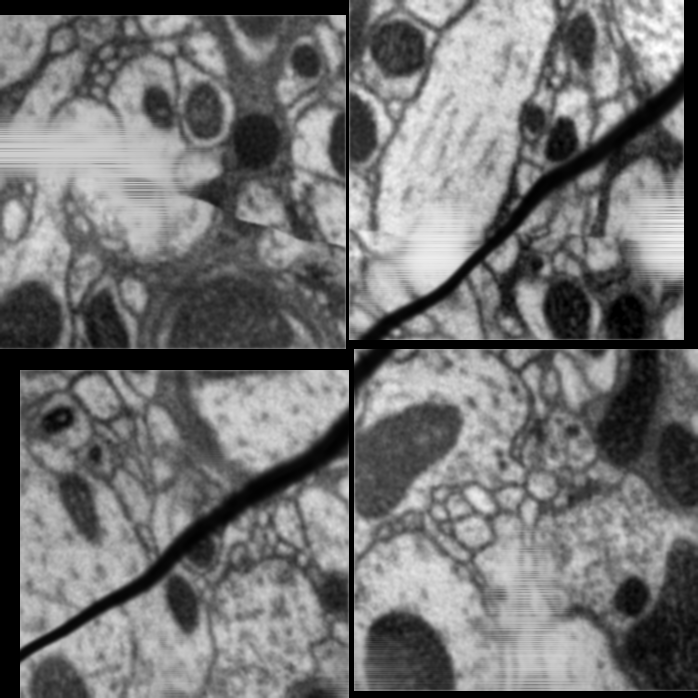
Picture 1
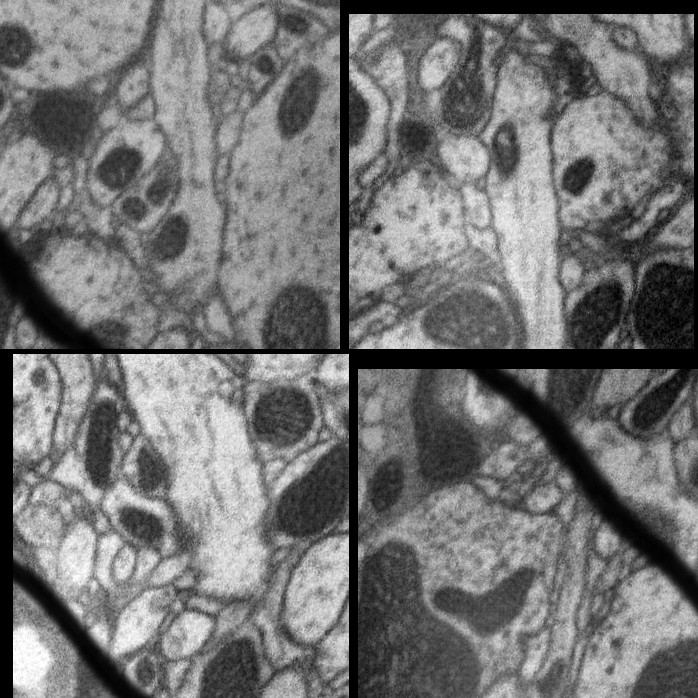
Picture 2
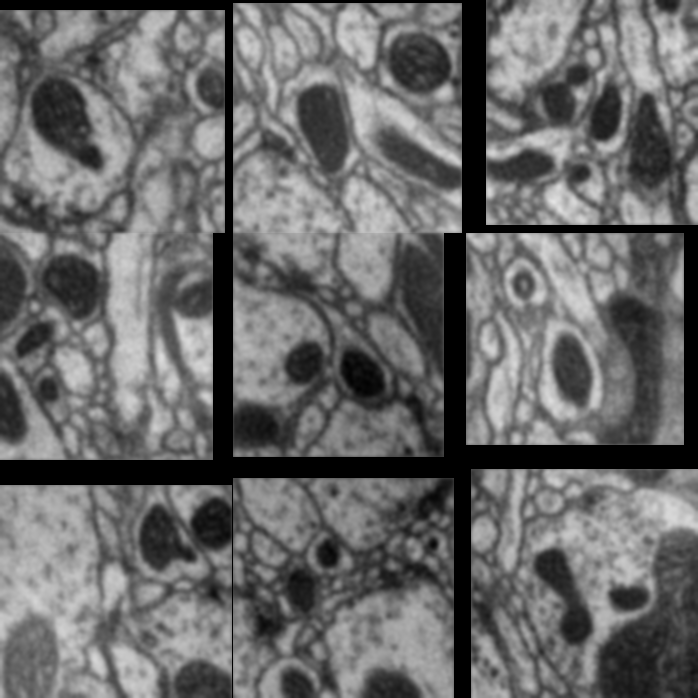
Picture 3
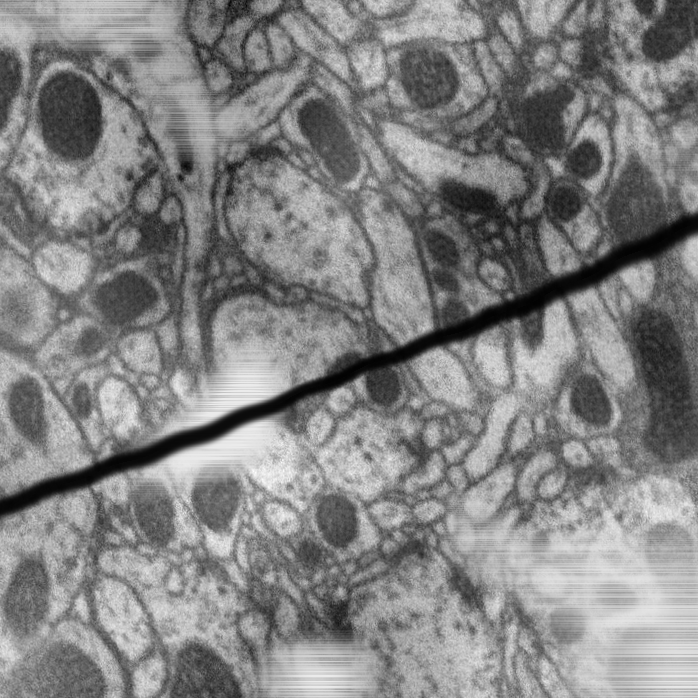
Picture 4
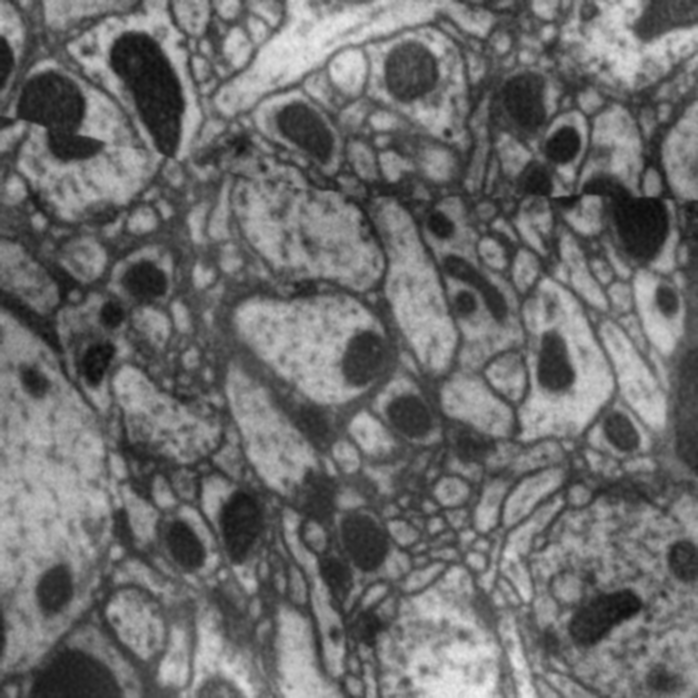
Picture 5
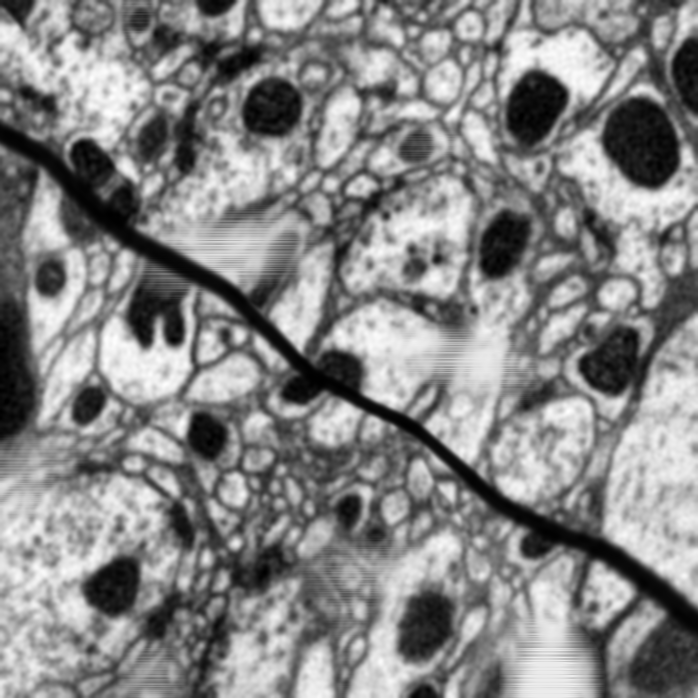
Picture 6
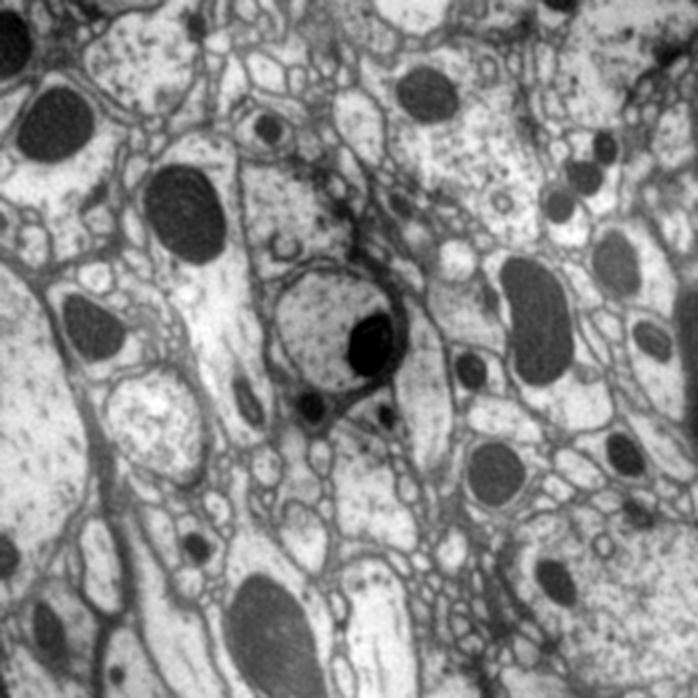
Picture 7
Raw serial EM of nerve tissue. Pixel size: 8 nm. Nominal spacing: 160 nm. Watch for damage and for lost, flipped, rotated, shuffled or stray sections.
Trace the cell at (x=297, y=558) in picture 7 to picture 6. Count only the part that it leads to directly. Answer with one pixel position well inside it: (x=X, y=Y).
(x=396, y=506)

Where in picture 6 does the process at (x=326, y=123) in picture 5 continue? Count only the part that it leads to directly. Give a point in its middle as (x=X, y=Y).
(x=408, y=146)

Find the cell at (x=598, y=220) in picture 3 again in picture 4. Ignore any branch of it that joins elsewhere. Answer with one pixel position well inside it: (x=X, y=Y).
(x=564, y=263)

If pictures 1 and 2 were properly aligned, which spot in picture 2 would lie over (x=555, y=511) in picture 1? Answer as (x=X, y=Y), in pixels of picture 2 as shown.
(x=532, y=528)

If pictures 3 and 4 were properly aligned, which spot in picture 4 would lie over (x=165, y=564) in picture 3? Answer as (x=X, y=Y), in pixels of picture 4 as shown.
(x=159, y=526)

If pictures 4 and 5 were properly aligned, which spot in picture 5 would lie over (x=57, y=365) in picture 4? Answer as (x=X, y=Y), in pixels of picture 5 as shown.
(x=64, y=348)

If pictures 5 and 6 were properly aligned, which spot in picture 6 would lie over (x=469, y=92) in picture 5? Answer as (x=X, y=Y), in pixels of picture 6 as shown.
(x=216, y=116)

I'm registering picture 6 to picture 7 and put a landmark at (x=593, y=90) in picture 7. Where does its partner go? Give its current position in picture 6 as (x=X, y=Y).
(x=103, y=119)

